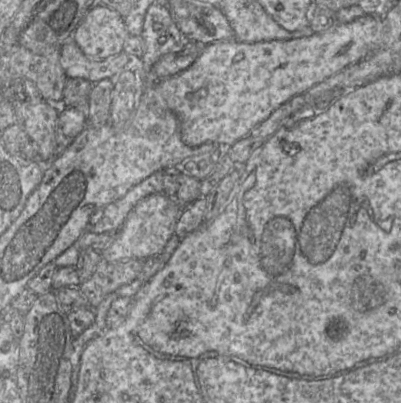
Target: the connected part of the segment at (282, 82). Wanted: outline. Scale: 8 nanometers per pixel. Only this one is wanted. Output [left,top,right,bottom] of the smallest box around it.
[141,16,383,147]

